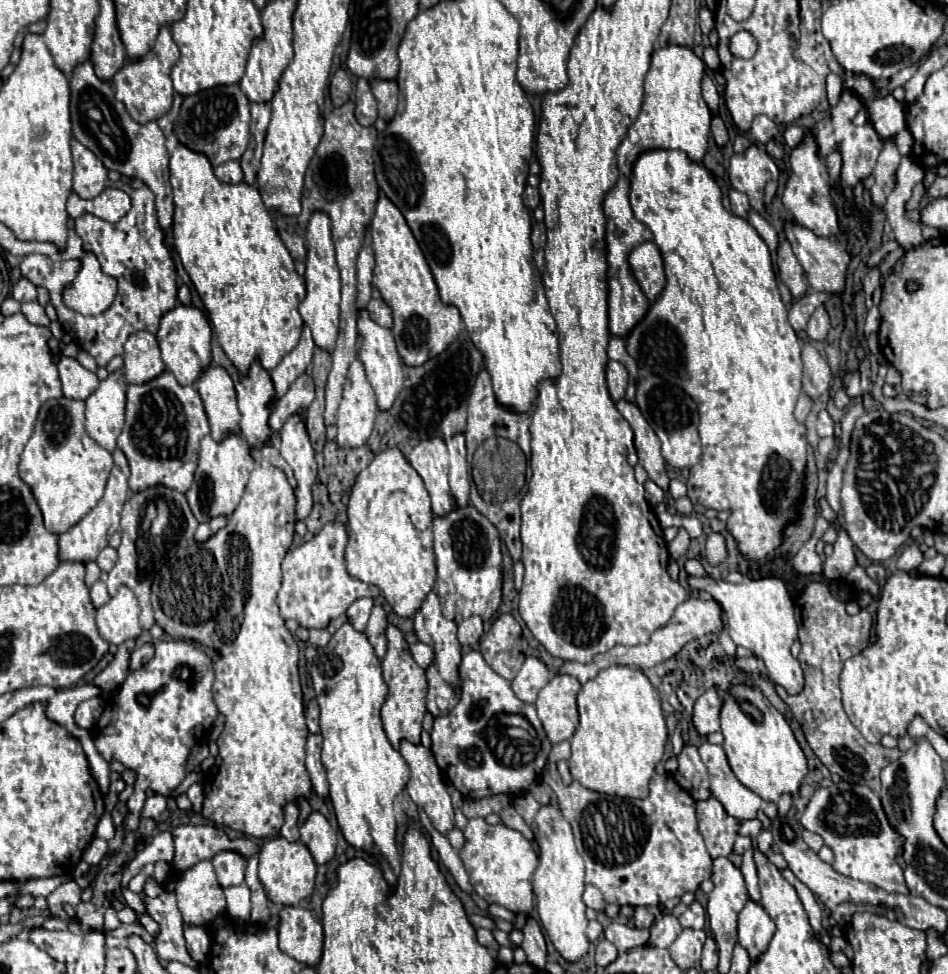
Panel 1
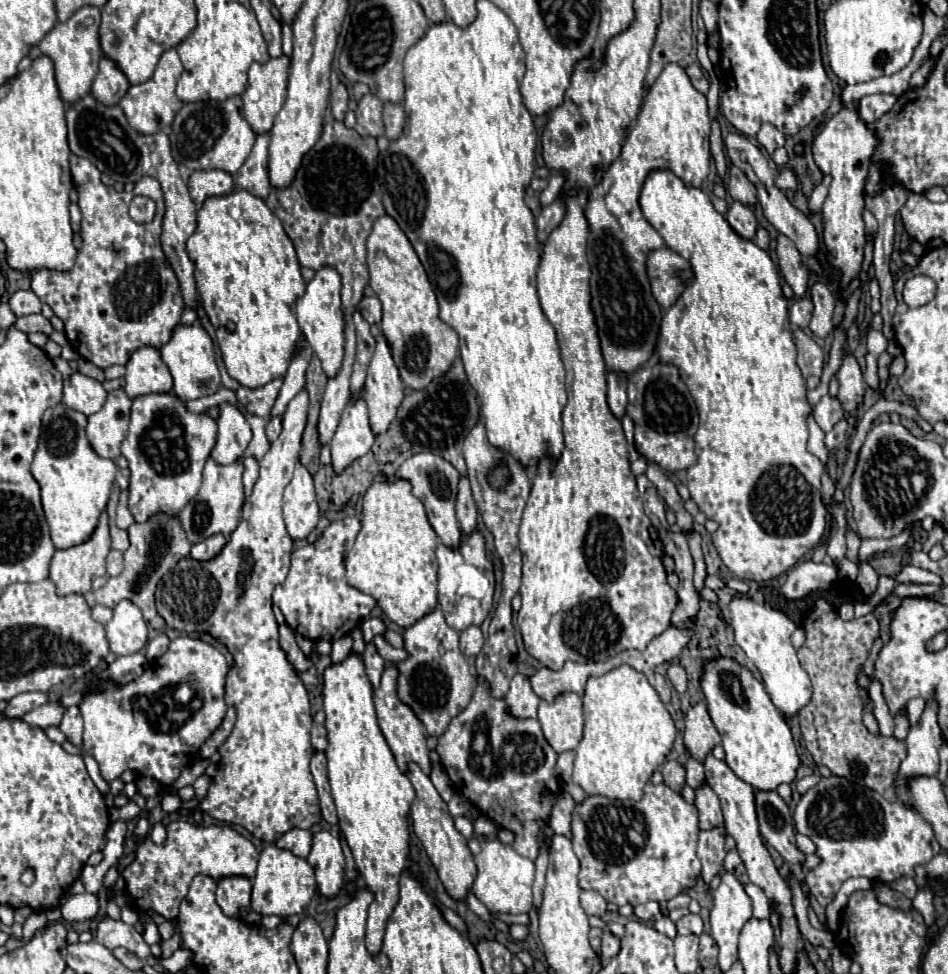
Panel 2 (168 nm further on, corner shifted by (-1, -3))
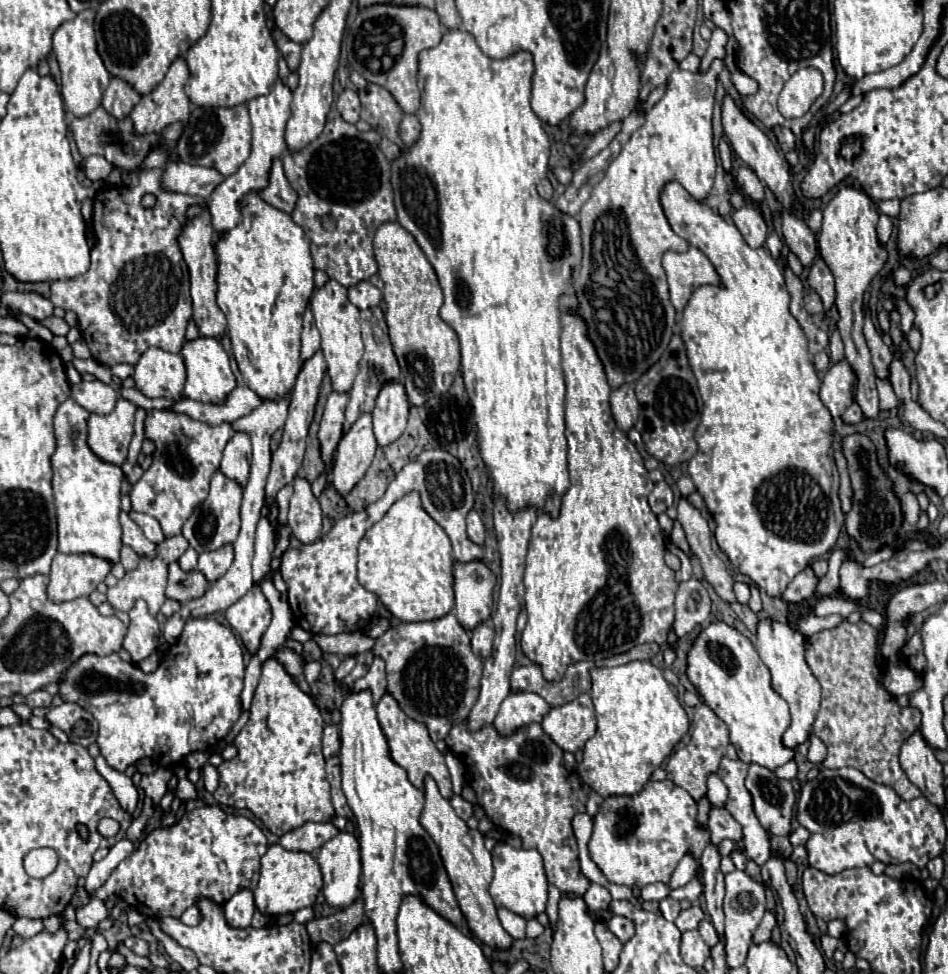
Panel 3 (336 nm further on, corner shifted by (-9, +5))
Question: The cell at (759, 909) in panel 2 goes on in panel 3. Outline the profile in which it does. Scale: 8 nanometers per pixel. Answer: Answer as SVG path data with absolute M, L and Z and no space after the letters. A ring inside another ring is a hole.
M766 911L766 915L762 917L756 933L754 933L754 943L762 943L762 941L770 941L770 935L772 935L772 929L776 925L776 917L772 911Z

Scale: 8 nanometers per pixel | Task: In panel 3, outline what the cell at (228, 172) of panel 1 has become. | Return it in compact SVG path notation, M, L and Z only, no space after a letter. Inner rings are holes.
M174 163L166 165L162 185L168 191L188 193L196 197L208 199L210 193L224 181L226 177L214 167L200 167L190 163Z

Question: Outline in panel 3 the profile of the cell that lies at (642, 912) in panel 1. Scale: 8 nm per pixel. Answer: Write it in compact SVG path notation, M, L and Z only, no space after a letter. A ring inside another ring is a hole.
M662 883L642 887L642 899L644 901L662 901L668 897L668 893L670 893L670 887L662 885Z

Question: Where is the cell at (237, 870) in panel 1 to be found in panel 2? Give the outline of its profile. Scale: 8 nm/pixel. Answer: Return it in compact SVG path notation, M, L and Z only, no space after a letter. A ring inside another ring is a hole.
M246 877L220 879L216 889L216 903L220 905L222 913L238 919L240 911L250 907L250 891L252 891L252 885Z

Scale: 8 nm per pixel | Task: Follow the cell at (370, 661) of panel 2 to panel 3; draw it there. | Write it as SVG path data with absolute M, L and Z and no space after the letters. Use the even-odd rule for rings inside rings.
M374 657L374 663L370 665L368 673L358 679L354 683L354 691L360 691L360 689L370 689L372 695L374 695L374 703L380 701L380 697L386 693L386 663L382 657Z

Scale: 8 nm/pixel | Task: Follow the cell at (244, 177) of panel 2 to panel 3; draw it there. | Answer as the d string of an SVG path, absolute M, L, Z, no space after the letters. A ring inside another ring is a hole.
M274 159L272 161L272 169L270 169L270 177L268 177L268 187L260 189L260 197L270 203L276 209L282 209L286 213L292 213L294 209L294 201L298 199L298 195L294 193L294 189L290 189L290 183L286 181L286 175L282 171L282 161Z

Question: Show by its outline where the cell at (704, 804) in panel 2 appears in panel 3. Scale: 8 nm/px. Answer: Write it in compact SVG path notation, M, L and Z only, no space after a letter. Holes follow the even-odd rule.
M712 807L708 813L708 829L712 833L710 841L720 843L722 839L742 841L742 827L734 821L734 817L724 807Z

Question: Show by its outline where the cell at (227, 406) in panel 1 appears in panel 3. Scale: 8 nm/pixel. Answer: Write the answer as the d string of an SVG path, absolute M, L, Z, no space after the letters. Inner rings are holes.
M234 433L234 437L226 443L224 457L220 463L222 473L226 477L234 477L240 485L246 485L248 469L250 469L250 435L248 433Z

